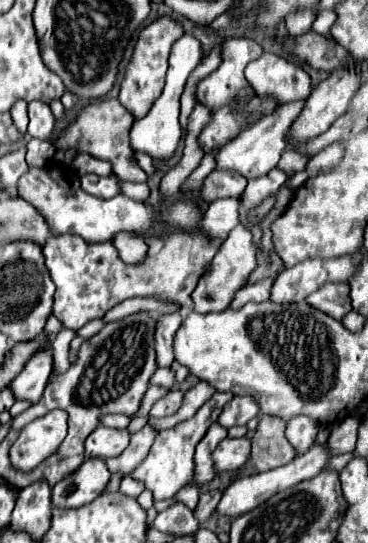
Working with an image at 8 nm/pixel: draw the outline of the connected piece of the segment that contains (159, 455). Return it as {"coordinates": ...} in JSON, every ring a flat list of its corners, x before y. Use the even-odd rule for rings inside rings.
{"coordinates":[[214,393,214,397,188,421,182,421,180,425,172,427,172,429,164,429,156,435,150,453,146,455,146,459,132,471,130,477,144,481,146,489,150,489,154,493,154,499,170,499,172,495,176,495,178,489,186,487,190,483,190,475,194,475,194,449,198,445,198,441,206,435,206,429,212,425,212,415,214,419,222,413,224,405,234,397,234,393]]}

